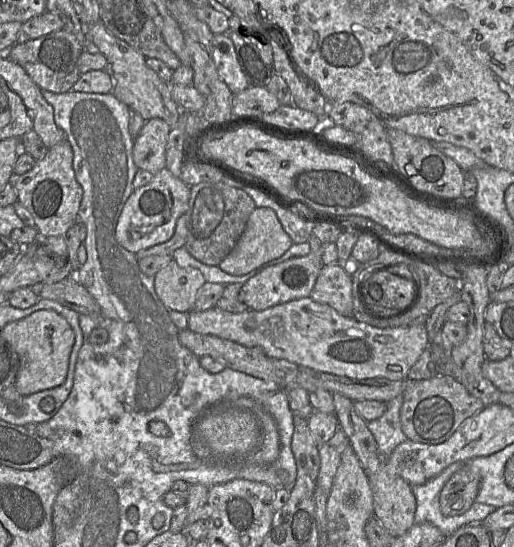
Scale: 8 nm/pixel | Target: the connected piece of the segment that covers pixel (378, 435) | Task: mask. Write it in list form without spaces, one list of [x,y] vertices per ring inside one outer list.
[[[403,394],[398,395],[386,403],[386,412],[380,418],[367,422],[383,458],[389,457],[399,444],[408,439],[401,427],[400,411],[403,400]]]

